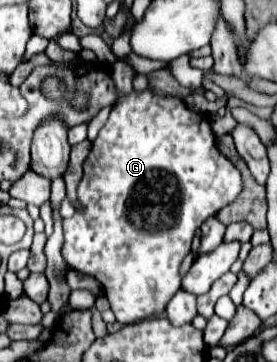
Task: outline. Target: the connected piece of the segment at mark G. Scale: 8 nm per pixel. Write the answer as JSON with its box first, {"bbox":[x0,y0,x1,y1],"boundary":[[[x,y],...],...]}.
{"bbox":[61,90,241,324],"boundary":[[[145,90],[141,94],[131,92],[117,106],[113,106],[113,110],[109,114],[109,120],[99,130],[99,136],[93,140],[93,148],[91,148],[83,168],[85,168],[85,172],[83,172],[83,178],[81,178],[81,182],[77,186],[77,202],[81,204],[81,210],[77,210],[73,214],[73,218],[63,220],[63,234],[65,234],[65,242],[63,242],[63,248],[61,248],[63,260],[69,264],[69,268],[79,270],[83,274],[89,274],[89,276],[97,278],[103,284],[105,296],[107,296],[107,300],[111,304],[111,310],[113,310],[117,322],[133,324],[133,322],[151,318],[153,314],[155,316],[163,314],[167,302],[181,288],[179,264],[191,252],[191,240],[193,240],[197,228],[205,222],[205,218],[209,218],[211,214],[219,212],[223,206],[233,202],[233,198],[237,198],[237,194],[241,192],[241,174],[239,174],[239,170],[217,150],[215,134],[211,130],[209,118],[205,118],[203,114],[199,114],[195,110],[189,110],[181,98],[157,96],[151,90]]]}

